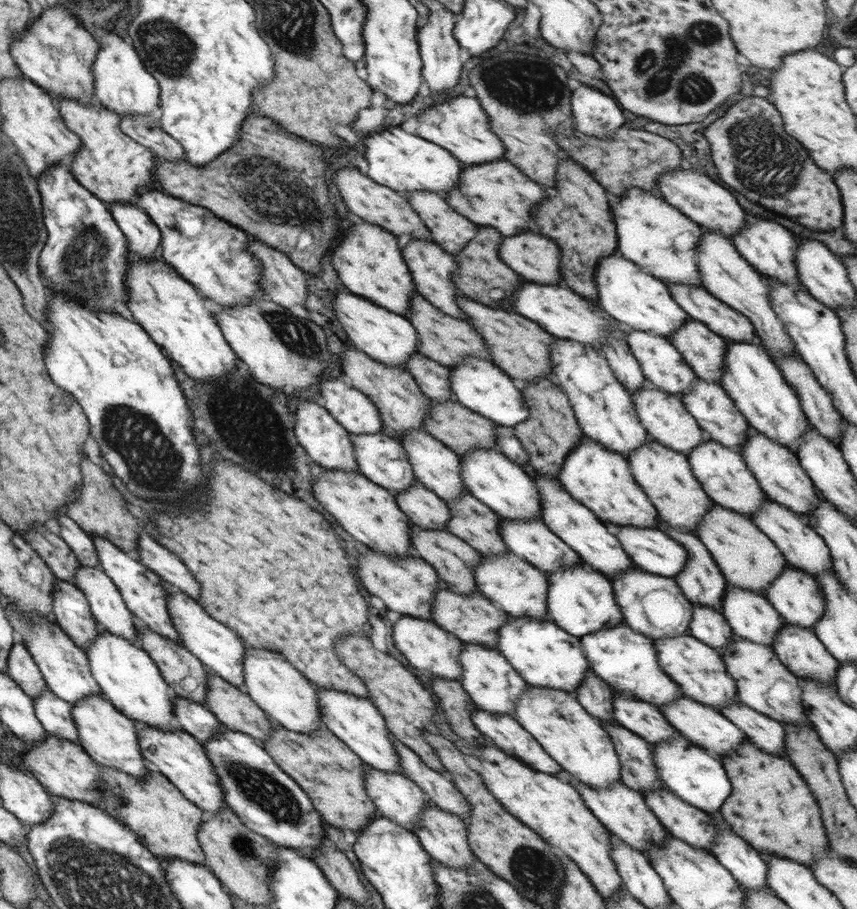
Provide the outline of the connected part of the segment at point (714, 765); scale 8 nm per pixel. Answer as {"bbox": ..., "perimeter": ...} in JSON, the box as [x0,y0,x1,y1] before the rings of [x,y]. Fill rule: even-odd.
{"bbox":[651,734,732,813],"perimeter":[[[682,734],[671,741],[651,745],[651,752],[659,779],[666,789],[705,813],[720,812],[719,808],[726,802],[732,790],[730,779],[720,759],[692,744]]]}

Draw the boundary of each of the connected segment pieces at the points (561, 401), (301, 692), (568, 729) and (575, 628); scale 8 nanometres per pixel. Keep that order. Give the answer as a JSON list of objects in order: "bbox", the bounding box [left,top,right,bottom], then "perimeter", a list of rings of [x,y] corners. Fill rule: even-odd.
[{"bbox":[514,379,584,478],"perimeter":[[[549,379],[532,382],[521,392],[530,411],[530,418],[514,427],[515,436],[528,453],[529,464],[538,473],[556,478],[568,453],[579,445],[580,439],[584,436],[579,428],[575,411],[566,394]]]},{"bbox":[243,646,321,735],"perimeter":[[[246,646],[246,684],[243,689],[267,713],[273,722],[280,723],[288,730],[311,735],[320,727],[321,708],[317,697],[317,685],[310,682],[295,666],[292,666],[281,654],[269,650]]]},{"bbox":[515,685,621,789],"perimeter":[[[528,685],[515,706],[515,720],[518,721],[553,758],[563,770],[570,772],[576,780],[595,789],[607,789],[616,781],[621,781],[621,764],[609,732],[600,726],[599,720],[593,717],[578,701],[577,697],[558,689]]]},{"bbox":[547,564,625,638],"perimeter":[[[586,564],[555,570],[548,574],[547,611],[557,626],[578,638],[604,628],[625,623],[619,604],[615,601],[611,579]]]}]

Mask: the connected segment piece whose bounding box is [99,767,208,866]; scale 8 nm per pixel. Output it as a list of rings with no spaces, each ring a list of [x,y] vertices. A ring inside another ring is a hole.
[[[104,767],[103,770],[104,778],[102,785],[99,786],[99,790],[104,790],[103,806],[100,806],[101,808],[115,819],[119,819],[120,822],[130,826],[132,831],[140,836],[140,840],[143,840],[143,843],[159,858],[170,860],[170,862],[172,860],[184,860],[184,862],[198,864],[198,866],[206,866],[208,864],[207,854],[199,842],[199,834],[200,829],[202,829],[205,812],[198,804],[188,799],[169,778],[166,778],[154,768],[150,770],[152,773],[148,773],[145,779],[136,778],[131,774],[126,774],[124,771],[112,767]]]

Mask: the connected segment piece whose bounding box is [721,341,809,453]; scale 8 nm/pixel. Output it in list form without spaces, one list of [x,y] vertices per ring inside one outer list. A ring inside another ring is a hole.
[[[728,341],[727,348],[721,388],[735,402],[750,428],[796,453],[803,434],[808,432],[809,422],[795,391],[786,383],[774,360],[764,352],[764,347],[756,341]]]

